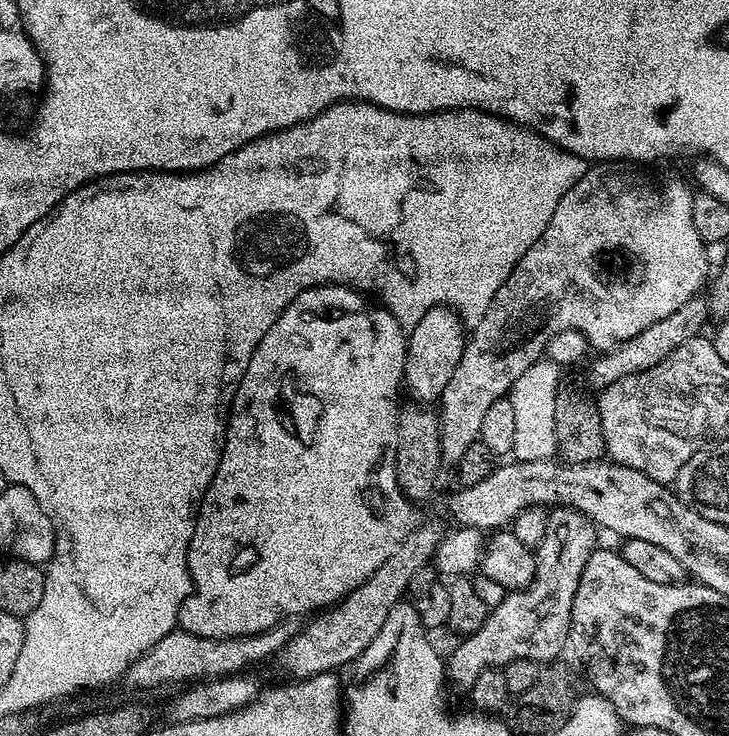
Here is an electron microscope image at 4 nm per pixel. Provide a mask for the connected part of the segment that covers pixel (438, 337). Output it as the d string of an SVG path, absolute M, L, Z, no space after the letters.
M431 308L410 329L406 336L408 353L404 363L404 382L413 401L428 406L439 401L442 390L446 390L446 382L458 370L458 362L464 353L466 343L466 325L450 308Z

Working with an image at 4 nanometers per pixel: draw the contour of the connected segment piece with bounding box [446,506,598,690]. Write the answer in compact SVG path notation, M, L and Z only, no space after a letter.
M556 506L548 512L546 534L534 550L536 573L525 588L509 591L504 600L498 602L498 606L490 609L484 625L477 632L465 635L461 639L464 641L453 650L452 657L447 657L446 676L451 683L453 680L458 687L468 690L478 678L478 674L482 674L488 668L503 669L505 664L515 660L545 662L544 660L552 660L560 651L568 648L574 594L578 592L578 582L582 578L582 570L586 570L590 554L597 551L596 532L598 533L597 525L578 510Z

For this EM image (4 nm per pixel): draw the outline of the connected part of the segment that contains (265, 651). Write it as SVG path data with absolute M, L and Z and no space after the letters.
M285 618L272 628L255 632L249 636L231 636L225 640L202 638L198 634L190 634L177 630L166 634L149 652L143 652L135 660L126 673L136 688L154 688L158 684L180 684L185 682L199 682L222 676L234 676L241 673L250 664L275 657L290 642L290 638L298 630L295 619Z

